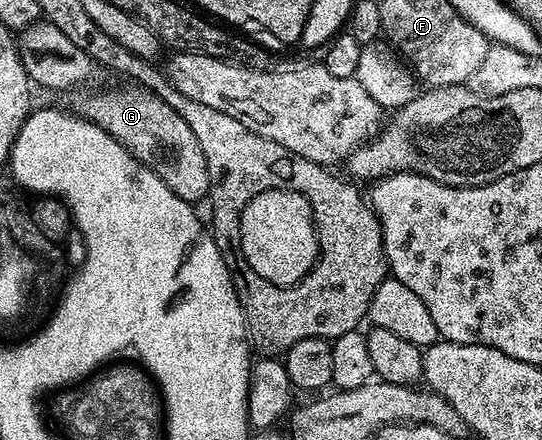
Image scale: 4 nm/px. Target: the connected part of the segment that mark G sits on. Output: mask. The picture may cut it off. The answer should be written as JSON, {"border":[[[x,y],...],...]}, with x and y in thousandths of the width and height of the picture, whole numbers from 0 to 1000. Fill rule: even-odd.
{"border":[[[229,193],[223,205],[192,205],[186,214],[142,211],[138,257],[203,300],[203,309],[223,323],[264,377],[279,382],[321,445],[356,464],[378,457],[387,427],[387,391],[365,318],[358,300],[351,300],[351,282],[343,282],[314,236],[264,195]]]}

